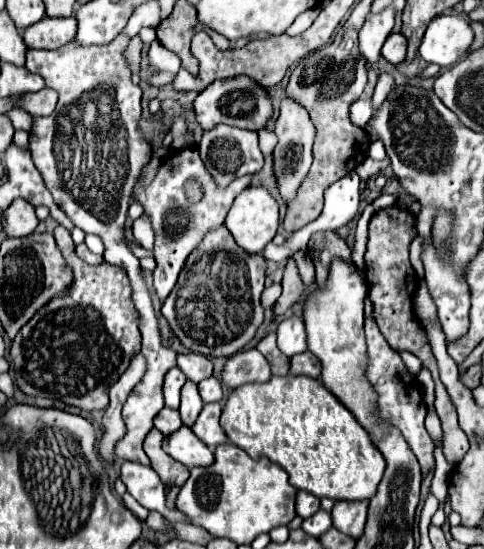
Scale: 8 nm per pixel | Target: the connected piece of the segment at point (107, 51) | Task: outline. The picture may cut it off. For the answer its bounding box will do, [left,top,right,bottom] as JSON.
[27,32,177,466]

